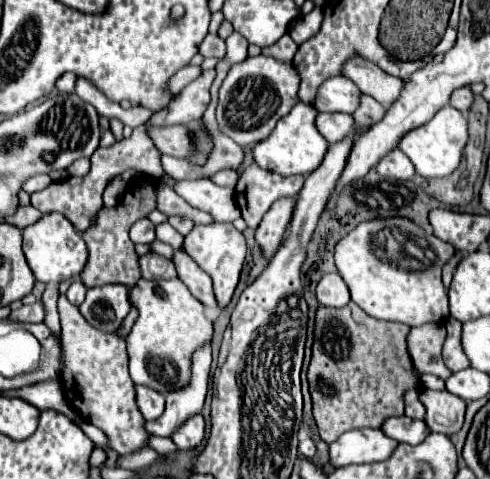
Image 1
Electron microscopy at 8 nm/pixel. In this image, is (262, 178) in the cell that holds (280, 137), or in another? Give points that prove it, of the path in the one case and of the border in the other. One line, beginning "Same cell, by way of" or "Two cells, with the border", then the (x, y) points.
Two cells, with the border (255, 164), (258, 164), (262, 169), (268, 169), (268, 171), (279, 173), (281, 176), (305, 176)

